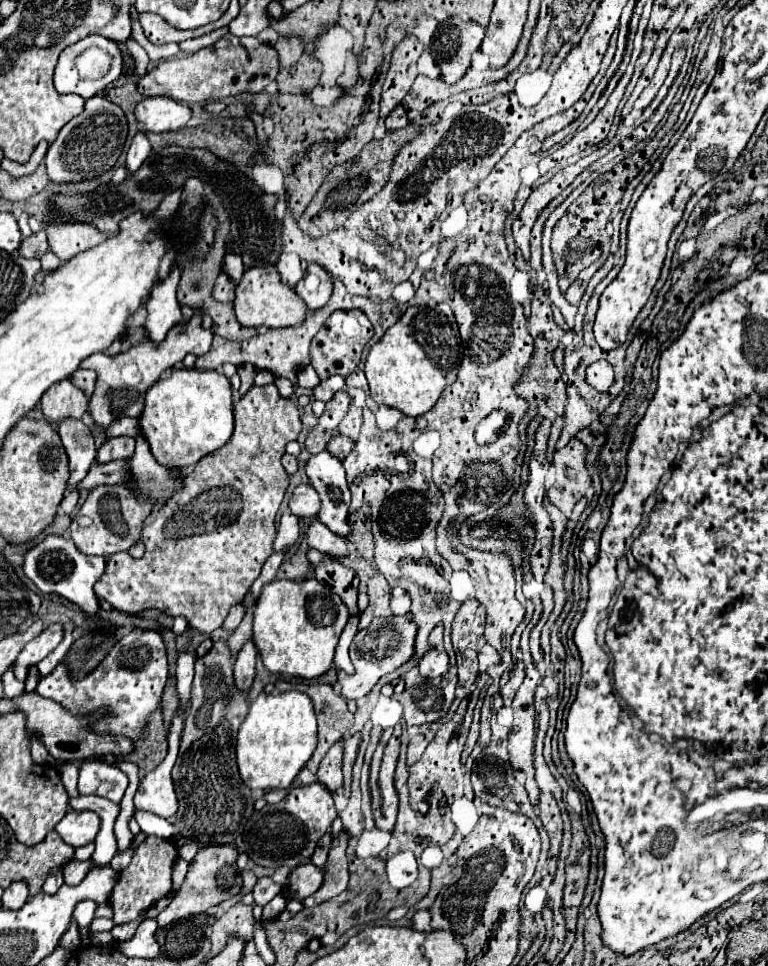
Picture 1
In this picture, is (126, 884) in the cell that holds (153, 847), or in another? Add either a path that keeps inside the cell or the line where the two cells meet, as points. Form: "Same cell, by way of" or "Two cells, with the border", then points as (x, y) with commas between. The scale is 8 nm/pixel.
Same cell, by way of (141, 883)

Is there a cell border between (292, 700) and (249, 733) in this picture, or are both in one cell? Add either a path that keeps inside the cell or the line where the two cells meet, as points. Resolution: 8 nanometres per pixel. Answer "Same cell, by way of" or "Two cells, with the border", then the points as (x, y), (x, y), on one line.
Same cell, by way of (272, 721)

